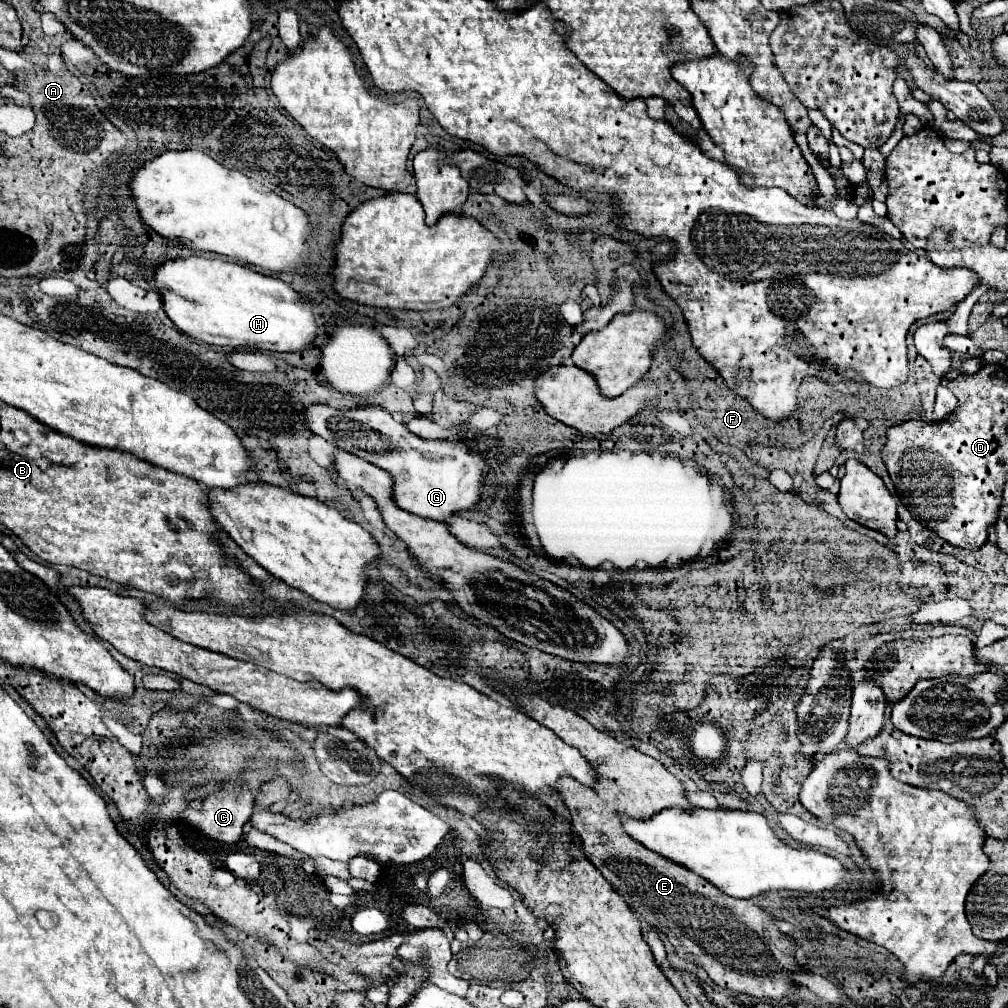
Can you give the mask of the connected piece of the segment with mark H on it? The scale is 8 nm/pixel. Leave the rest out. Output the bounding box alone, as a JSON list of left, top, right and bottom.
[156,255,318,351]

